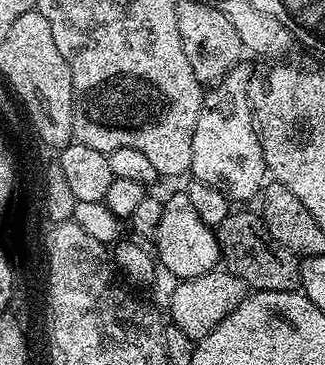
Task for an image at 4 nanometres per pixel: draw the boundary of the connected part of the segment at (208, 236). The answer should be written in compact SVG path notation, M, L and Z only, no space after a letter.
M183 190L175 192L171 197L163 200L161 222L155 231L153 243L155 243L153 252L158 263L179 280L216 271L221 260L218 235L211 226L198 217L197 211L190 205L186 191Z

